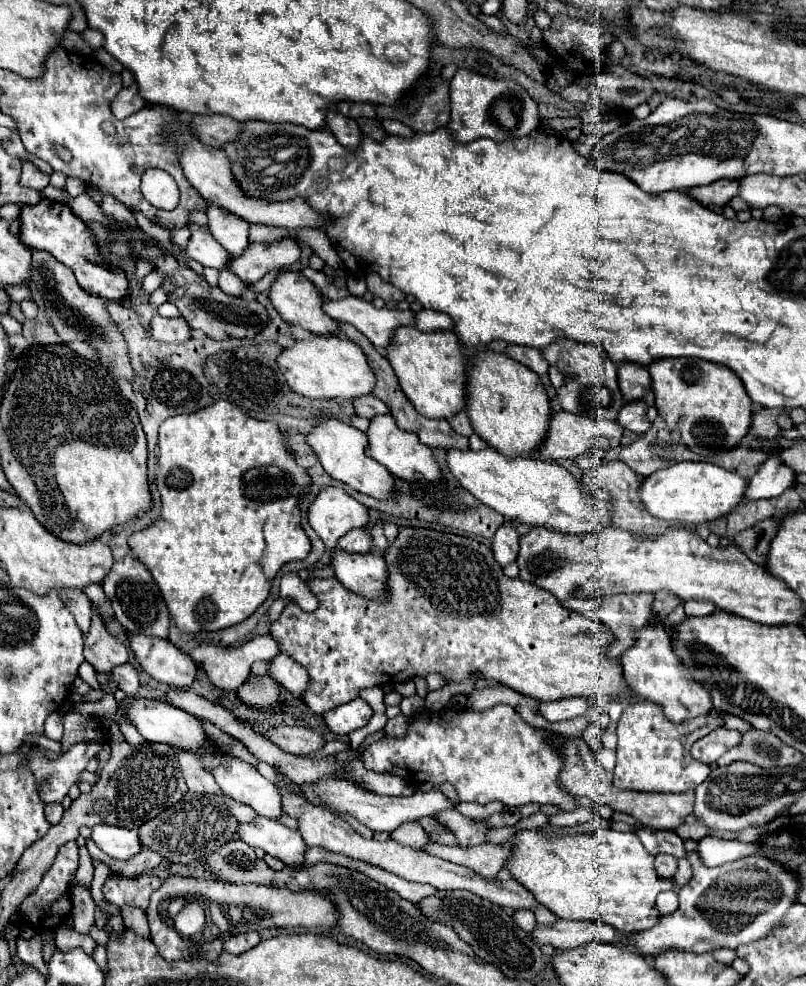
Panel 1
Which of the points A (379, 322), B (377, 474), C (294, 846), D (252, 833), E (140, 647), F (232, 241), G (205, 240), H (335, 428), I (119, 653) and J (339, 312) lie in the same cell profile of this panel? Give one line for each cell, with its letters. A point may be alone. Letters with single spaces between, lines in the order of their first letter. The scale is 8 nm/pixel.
A J
B H
C D
E
F
G
I

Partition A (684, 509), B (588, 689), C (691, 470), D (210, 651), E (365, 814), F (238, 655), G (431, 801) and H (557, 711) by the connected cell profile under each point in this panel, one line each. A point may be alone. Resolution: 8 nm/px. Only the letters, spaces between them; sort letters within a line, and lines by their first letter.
A C
B
D F
E G
H

